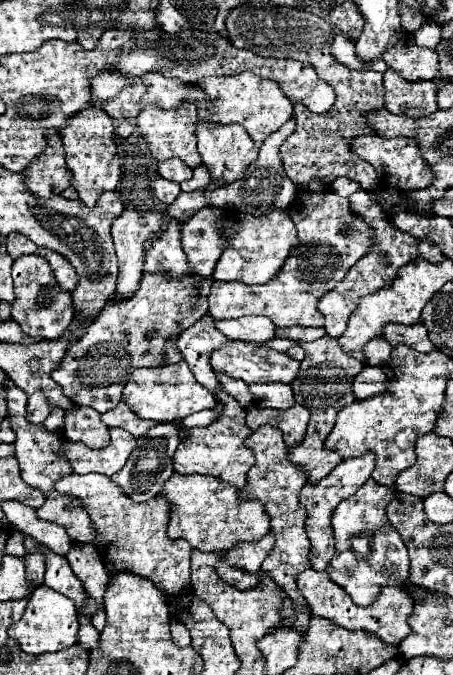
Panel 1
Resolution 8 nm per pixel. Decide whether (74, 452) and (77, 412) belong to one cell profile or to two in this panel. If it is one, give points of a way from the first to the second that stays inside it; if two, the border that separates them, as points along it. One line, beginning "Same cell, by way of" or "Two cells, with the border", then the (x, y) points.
Two cells, with the border (66, 439), (73, 442), (82, 442), (85, 446), (91, 447), (92, 449), (103, 449), (105, 446), (107, 446), (107, 444), (109, 444), (109, 429)

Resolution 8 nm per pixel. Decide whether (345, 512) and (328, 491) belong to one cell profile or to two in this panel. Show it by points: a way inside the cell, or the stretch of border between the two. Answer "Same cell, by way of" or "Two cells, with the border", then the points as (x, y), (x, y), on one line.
Two cells, with the border (325, 571), (335, 551), (334, 534), (331, 524), (332, 515), (336, 507), (346, 497), (356, 493), (371, 478)

